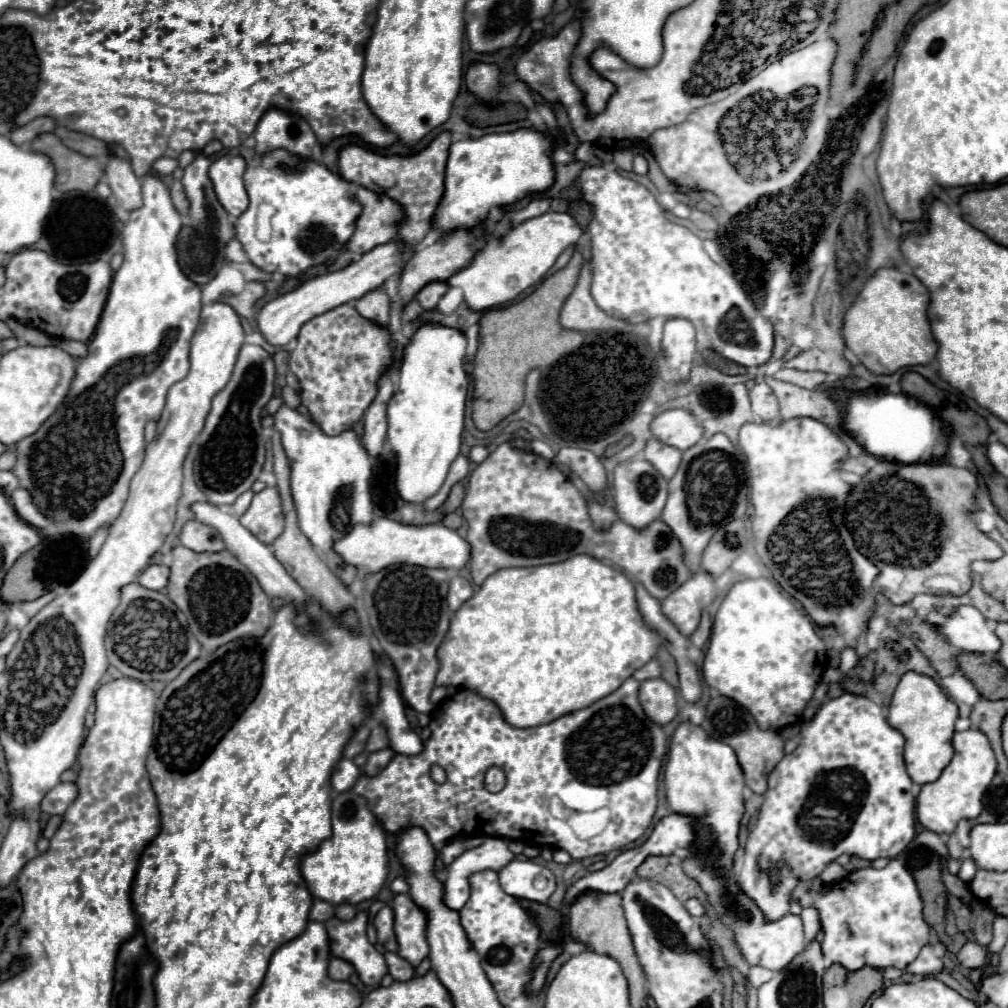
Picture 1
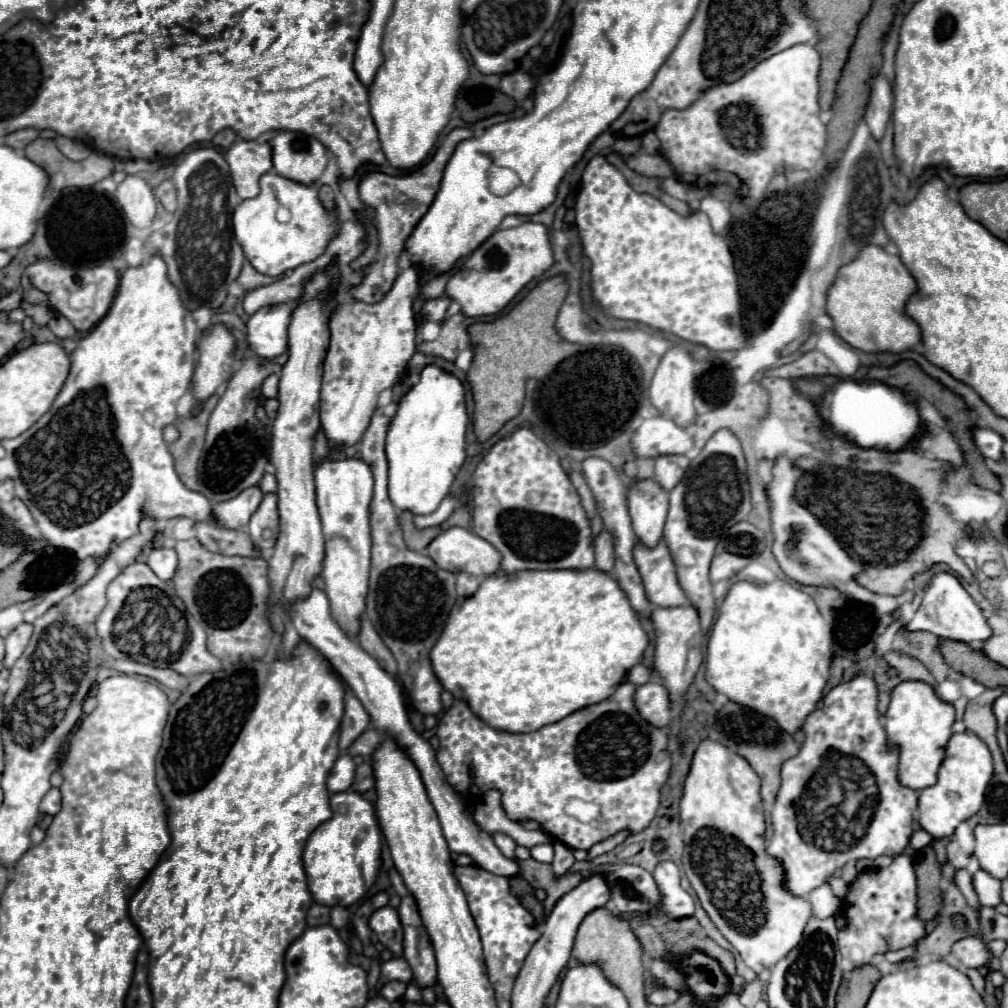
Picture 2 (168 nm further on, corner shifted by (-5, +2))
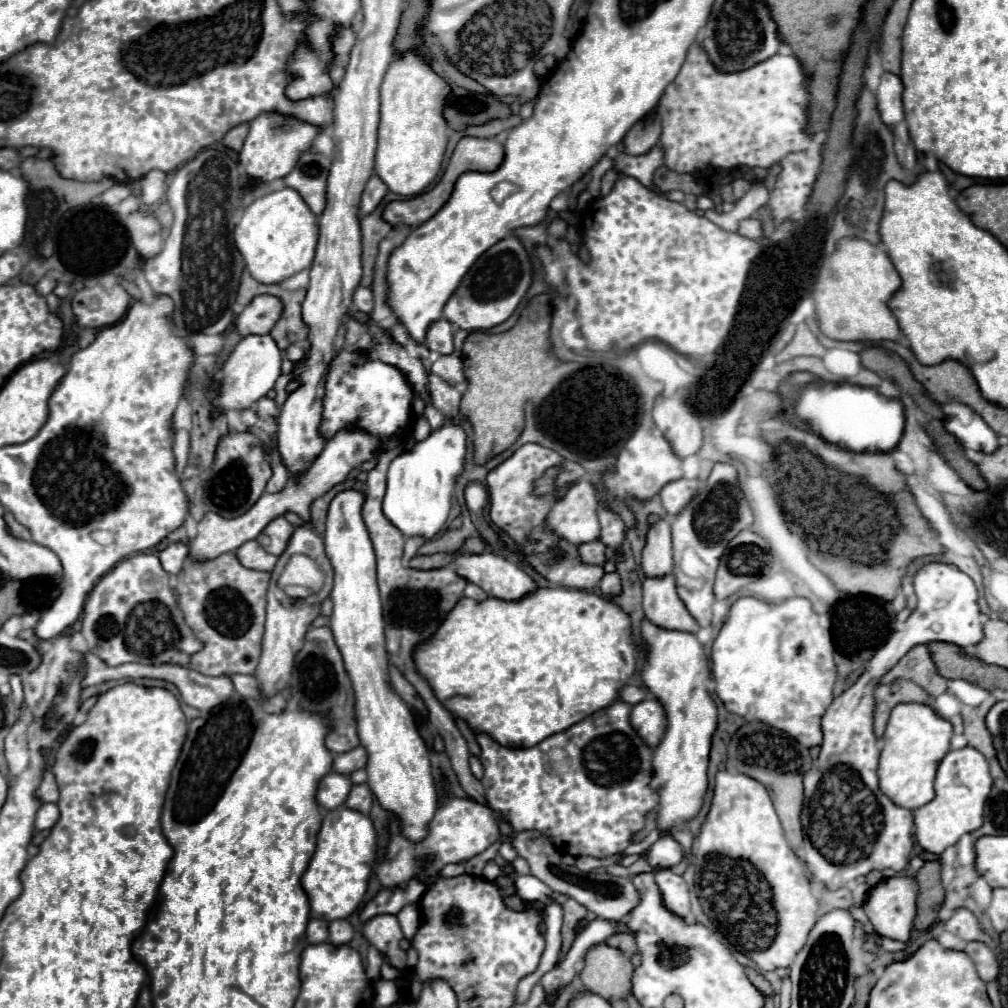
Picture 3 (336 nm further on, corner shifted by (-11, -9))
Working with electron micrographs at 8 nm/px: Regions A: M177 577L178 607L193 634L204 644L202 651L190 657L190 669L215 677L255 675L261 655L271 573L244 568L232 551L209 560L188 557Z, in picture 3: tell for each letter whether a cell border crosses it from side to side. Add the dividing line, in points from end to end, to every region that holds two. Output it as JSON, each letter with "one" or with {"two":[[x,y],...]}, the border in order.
{"A":"one"}

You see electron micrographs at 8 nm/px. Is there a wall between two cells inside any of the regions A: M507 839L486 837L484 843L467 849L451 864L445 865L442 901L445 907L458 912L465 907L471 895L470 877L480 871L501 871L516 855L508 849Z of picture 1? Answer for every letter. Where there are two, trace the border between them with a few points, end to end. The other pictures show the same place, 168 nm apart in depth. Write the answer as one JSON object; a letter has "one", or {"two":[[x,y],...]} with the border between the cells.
{"A":"one"}

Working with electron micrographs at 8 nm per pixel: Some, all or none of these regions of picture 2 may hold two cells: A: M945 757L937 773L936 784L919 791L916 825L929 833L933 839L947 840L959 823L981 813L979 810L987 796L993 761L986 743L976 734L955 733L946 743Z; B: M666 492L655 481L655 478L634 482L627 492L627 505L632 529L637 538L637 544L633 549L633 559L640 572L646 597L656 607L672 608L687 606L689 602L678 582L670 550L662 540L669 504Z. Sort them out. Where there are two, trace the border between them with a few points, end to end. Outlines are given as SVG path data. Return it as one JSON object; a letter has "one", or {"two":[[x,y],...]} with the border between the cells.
{"A":"one","B":{"two":[[661,539],[652,547],[643,546],[637,542]]}}

